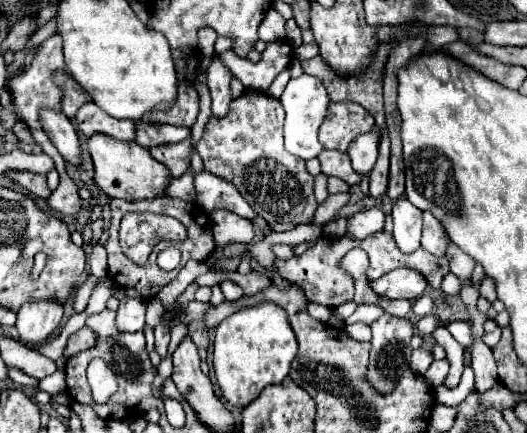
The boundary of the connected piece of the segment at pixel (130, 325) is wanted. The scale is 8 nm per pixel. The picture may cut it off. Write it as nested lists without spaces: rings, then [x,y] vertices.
[[[116,290],[114,294],[120,298],[120,308],[116,316],[118,330],[122,332],[138,332],[144,328],[144,316],[146,316],[146,302],[138,298],[128,298],[122,294],[122,290]]]

